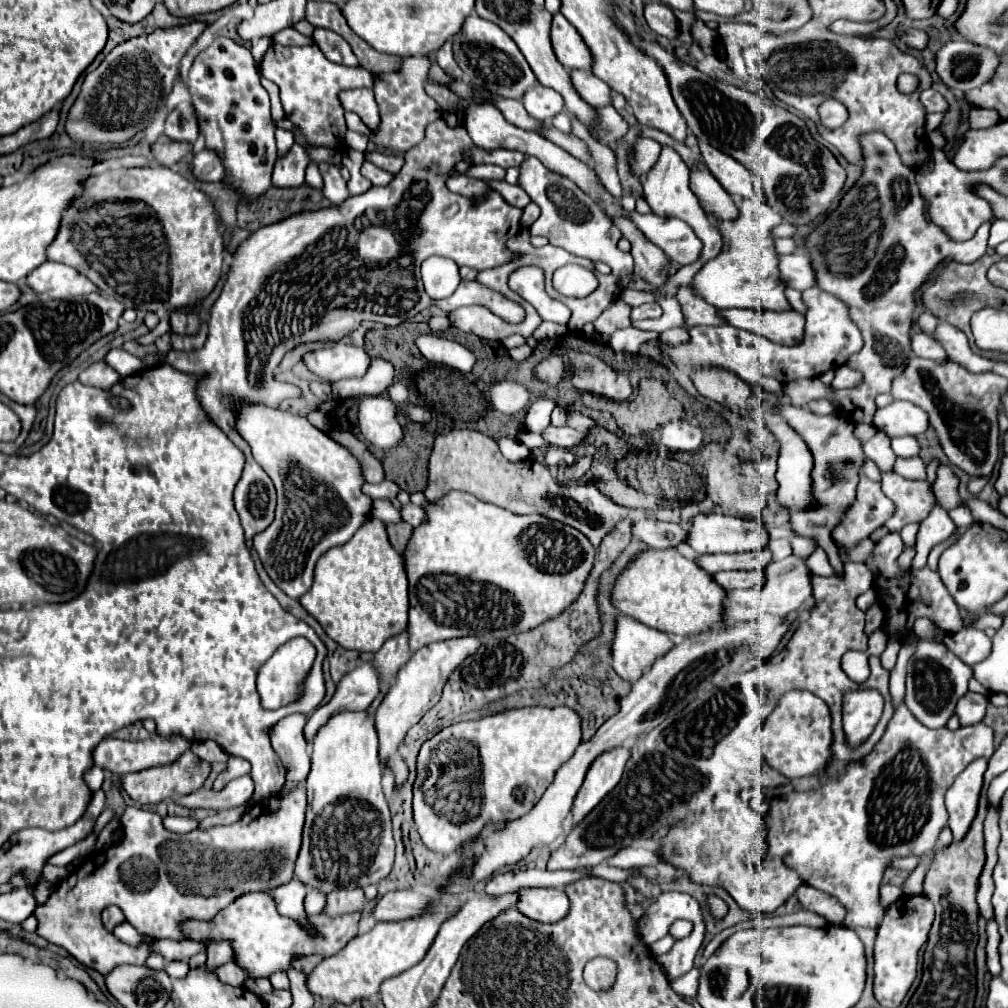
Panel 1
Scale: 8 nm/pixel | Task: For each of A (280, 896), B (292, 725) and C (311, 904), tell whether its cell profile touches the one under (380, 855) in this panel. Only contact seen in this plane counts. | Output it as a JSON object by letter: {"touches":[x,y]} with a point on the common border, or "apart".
{"A":{"touches":[301,882]},"B":{"touches":[310,762]},"C":{"touches":[318,890]}}

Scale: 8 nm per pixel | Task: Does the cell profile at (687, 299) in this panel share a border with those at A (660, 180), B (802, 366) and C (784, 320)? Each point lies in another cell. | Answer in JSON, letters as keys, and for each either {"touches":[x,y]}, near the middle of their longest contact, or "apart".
{"A":{"touches":[681,285]},"B":{"touches":[708,324]},"C":{"touches":[722,316]}}

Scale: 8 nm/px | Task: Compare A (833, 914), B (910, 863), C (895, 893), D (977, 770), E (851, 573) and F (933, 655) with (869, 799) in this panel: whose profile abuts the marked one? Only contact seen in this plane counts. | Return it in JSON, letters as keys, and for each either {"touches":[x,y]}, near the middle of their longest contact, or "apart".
{"A":{"touches":[831,895]},"B":{"touches":[906,856]},"C":{"touches":[879,897]},"D":{"touches":[953,782]},"E":{"touches":[874,745]},"F":{"touches":[919,720]}}

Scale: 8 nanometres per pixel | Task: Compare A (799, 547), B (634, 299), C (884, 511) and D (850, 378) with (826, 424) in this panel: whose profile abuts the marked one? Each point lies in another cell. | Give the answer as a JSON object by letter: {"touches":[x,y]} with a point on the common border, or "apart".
{"A":{"touches":[809,537]},"B":"apart","C":{"touches":[846,511]},"D":"apart"}

